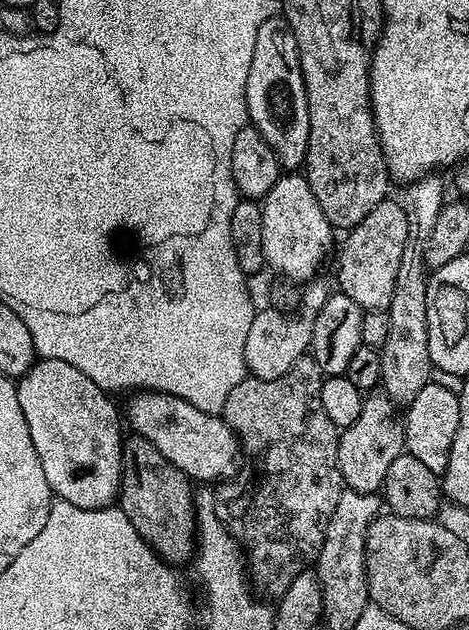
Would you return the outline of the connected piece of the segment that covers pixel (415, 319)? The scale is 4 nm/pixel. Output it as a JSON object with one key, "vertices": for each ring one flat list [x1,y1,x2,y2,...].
{"vertices":[[427,175,418,181,411,181,405,186,406,194,400,197,404,207,404,215,408,215,408,239,404,243,404,256,400,258,400,271,396,274,396,291,392,291,392,303,388,310,388,339,384,339,381,347,382,355,382,383,381,388,387,397,394,400,394,404,405,407,416,399,416,395,426,385,431,384,432,366,428,355,428,270,424,251,426,240,440,215,444,198,442,198,442,181,438,175]]}

